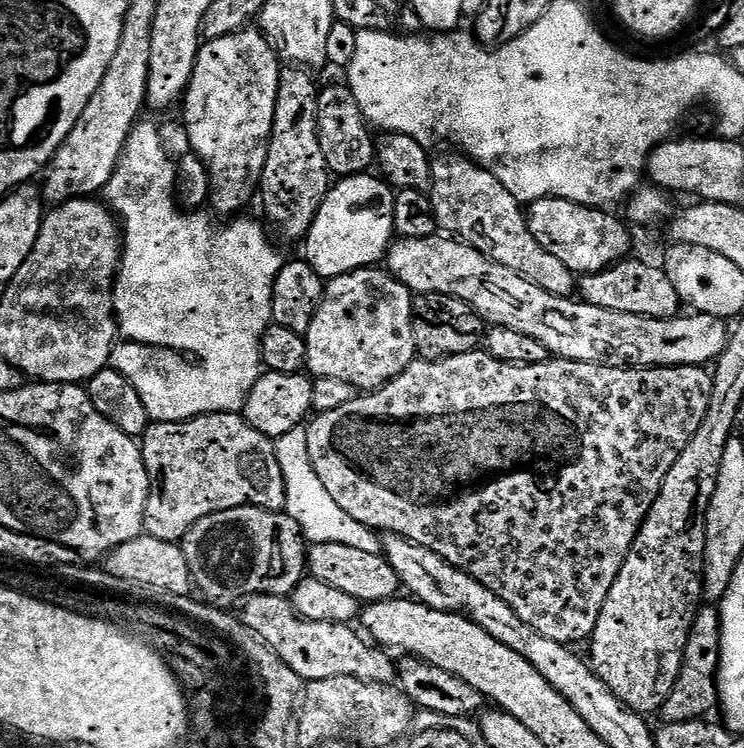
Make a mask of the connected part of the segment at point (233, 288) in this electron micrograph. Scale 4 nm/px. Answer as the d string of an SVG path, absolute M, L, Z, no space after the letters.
M233 219L231 222L225 223L222 227L222 235L219 238L212 239L212 257L216 259L216 264L184 264L184 272L192 272L193 276L168 276L168 264L164 264L164 268L160 268L160 264L156 264L156 268L152 268L152 272L148 272L148 276L144 276L144 284L140 284L140 280L136 280L136 284L132 284L132 276L122 276L118 272L114 276L114 284L116 289L113 290L112 296L110 295L110 304L114 309L114 315L118 325L118 332L121 332L126 339L132 340L129 344L116 344L112 349L112 355L110 357L111 367L115 368L117 372L128 377L128 381L134 386L134 390L138 390L138 398L142 398L142 406L146 406L146 414L149 421L159 422L165 424L166 422L182 422L183 420L193 420L196 416L202 416L205 412L240 412L242 405L248 395L248 391L256 385L257 380L262 375L262 361L260 359L260 340L264 337L265 330L268 329L268 325L272 319L272 287L274 286L274 278L280 273L280 265L282 263L282 257L276 253L274 245L268 241L268 236L263 227L256 222L238 222Z

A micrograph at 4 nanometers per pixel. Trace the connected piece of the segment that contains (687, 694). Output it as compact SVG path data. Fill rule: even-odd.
M704 606L697 611L686 642L684 661L676 679L674 690L661 706L658 716L664 724L685 724L700 720L718 704L718 673L720 671L720 610L716 606Z

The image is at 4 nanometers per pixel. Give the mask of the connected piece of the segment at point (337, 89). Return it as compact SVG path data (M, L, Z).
M347 83L321 87L318 92L318 130L322 150L326 154L329 173L333 177L358 176L367 173L377 159L377 141L372 141L373 129L364 119L363 107L354 98Z

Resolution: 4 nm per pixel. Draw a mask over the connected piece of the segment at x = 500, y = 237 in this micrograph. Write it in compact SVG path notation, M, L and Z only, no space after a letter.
M463 154L440 156L431 161L432 189L430 199L441 229L453 232L463 243L478 249L493 264L501 264L524 276L542 290L561 298L568 298L578 288L577 273L572 272L550 254L534 238L528 217L519 200L490 174L490 170Z

